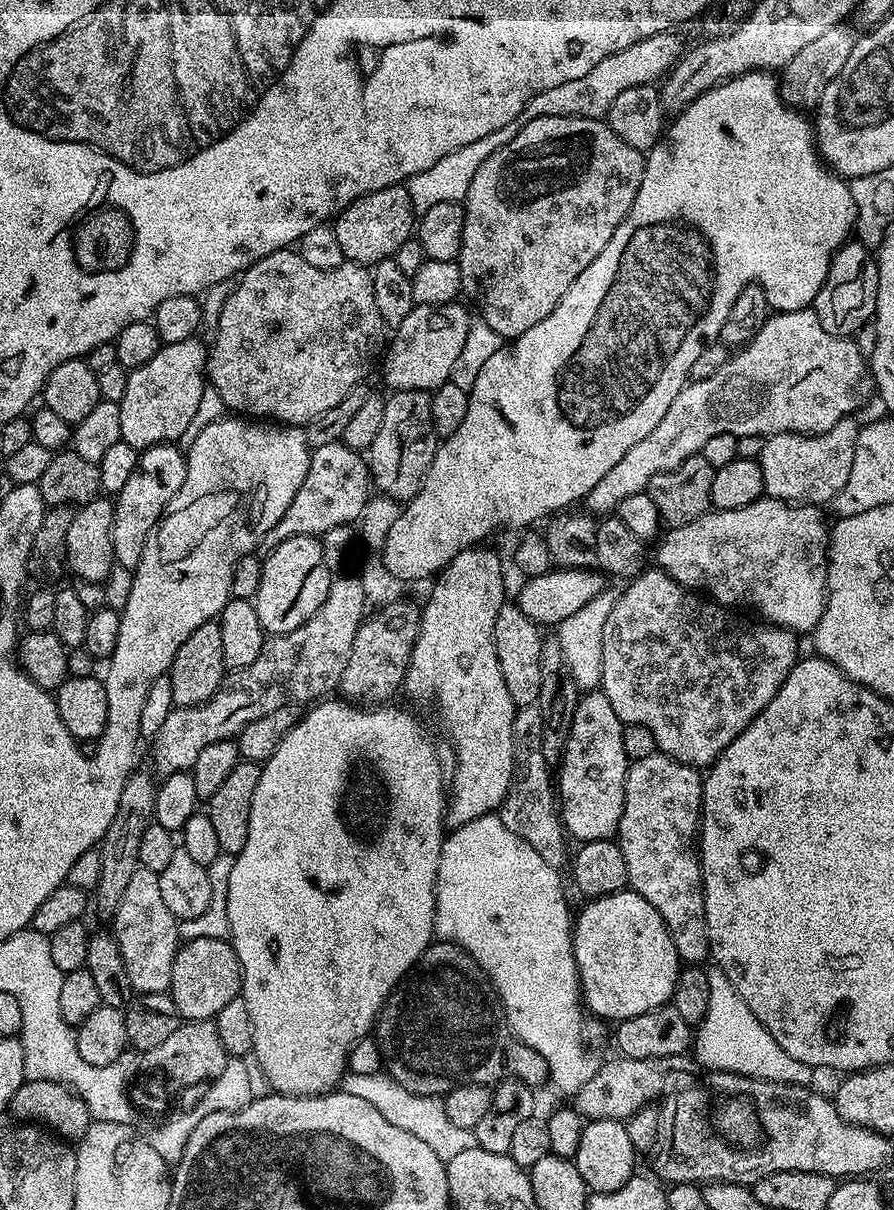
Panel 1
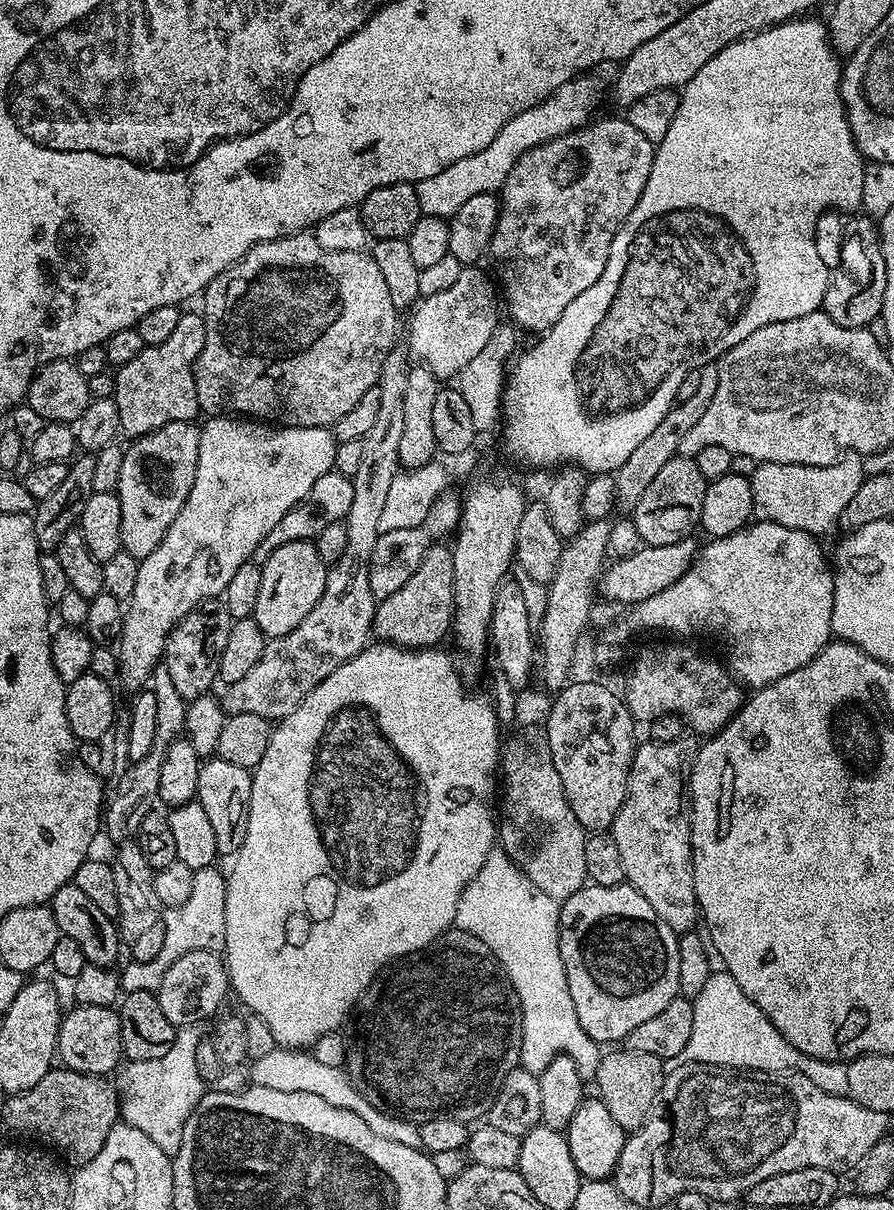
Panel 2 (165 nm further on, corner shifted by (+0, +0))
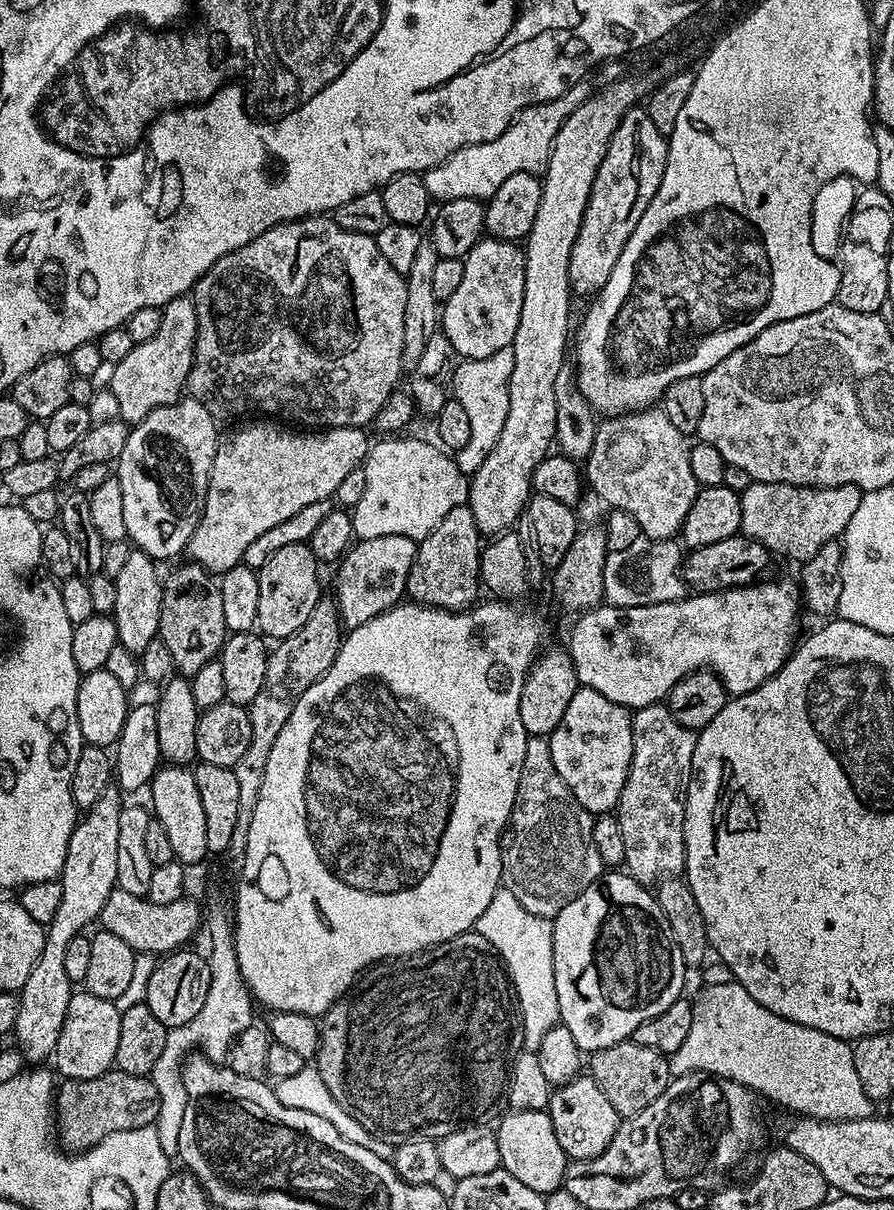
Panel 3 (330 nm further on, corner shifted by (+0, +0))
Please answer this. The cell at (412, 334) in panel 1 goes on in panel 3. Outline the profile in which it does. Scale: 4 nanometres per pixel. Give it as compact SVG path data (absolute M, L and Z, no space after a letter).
M481 238L463 257L463 262L462 283L442 304L442 331L450 338L457 357L490 358L498 350L511 348L514 330L518 330L522 294L526 290L524 250L510 240Z

